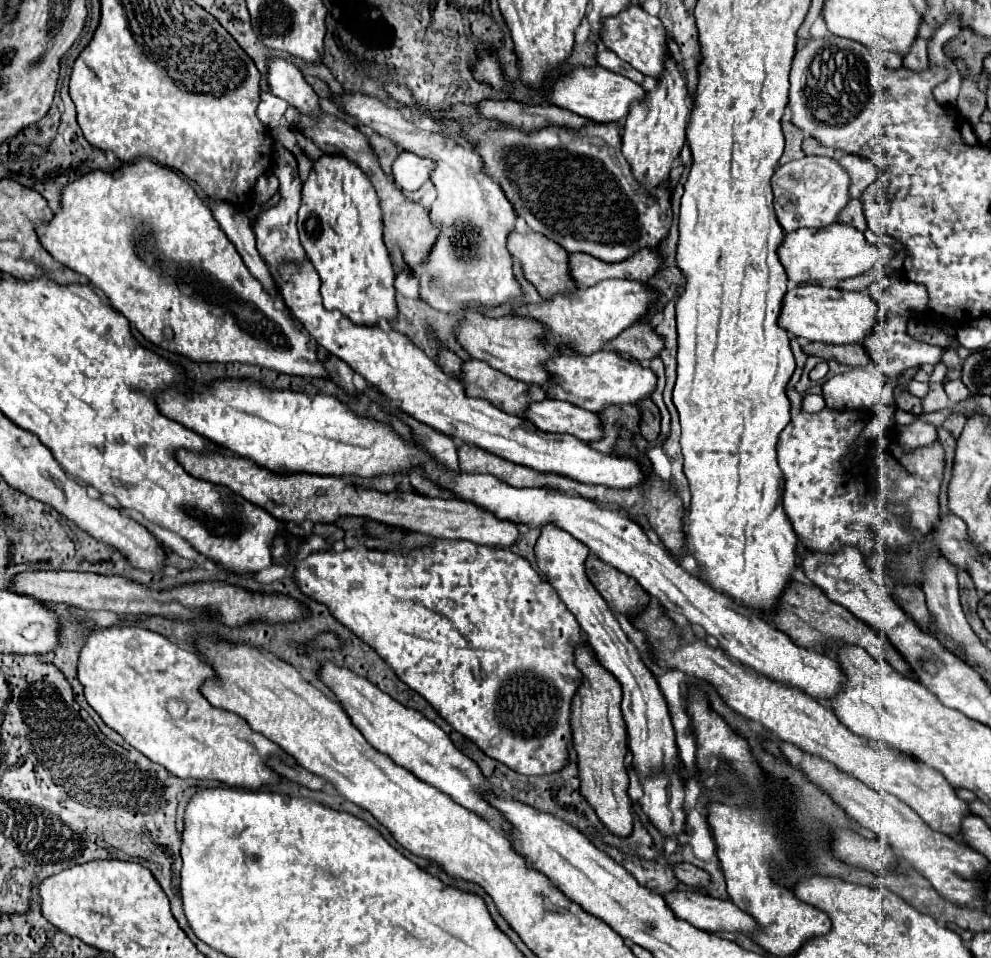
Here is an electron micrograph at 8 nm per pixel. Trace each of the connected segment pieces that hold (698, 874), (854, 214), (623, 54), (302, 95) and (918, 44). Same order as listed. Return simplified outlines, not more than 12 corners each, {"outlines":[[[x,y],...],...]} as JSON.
{"outlines":[[[673,864],[675,878],[687,886],[709,884],[709,874],[693,864]],[[861,200],[847,202],[839,224],[867,230]],[[637,4],[603,20],[605,48],[645,76],[665,68],[665,28]],[[281,56],[267,62],[271,94],[301,114],[321,112],[301,70]],[[917,36],[903,58],[903,66],[925,70],[927,42]]]}

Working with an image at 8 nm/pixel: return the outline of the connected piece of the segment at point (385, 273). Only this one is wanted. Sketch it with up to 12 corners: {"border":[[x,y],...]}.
{"border":[[323,154],[301,244],[327,310],[395,318],[395,268],[365,172]]}

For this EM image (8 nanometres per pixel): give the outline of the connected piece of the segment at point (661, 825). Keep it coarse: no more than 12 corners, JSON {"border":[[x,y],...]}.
{"border":[[545,526],[541,572],[623,688],[621,710],[665,836],[685,830],[675,730],[655,676],[585,574],[587,546]]}

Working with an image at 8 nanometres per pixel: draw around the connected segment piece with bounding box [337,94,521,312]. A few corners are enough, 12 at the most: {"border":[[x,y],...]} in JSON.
{"border":[[365,94],[357,126],[435,162],[441,234],[419,300],[441,312],[515,300],[513,212],[477,152]]}

